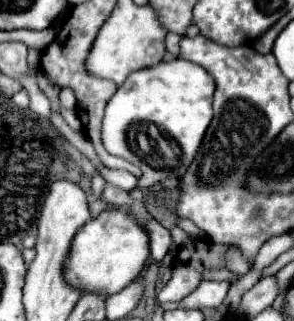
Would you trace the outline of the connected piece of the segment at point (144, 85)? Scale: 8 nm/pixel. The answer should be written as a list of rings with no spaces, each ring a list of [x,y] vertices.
[[[186,59],[160,61],[150,69],[134,71],[106,105],[102,143],[108,153],[142,169],[142,187],[156,185],[170,175],[180,177],[194,159],[212,119],[212,95],[212,77]]]

